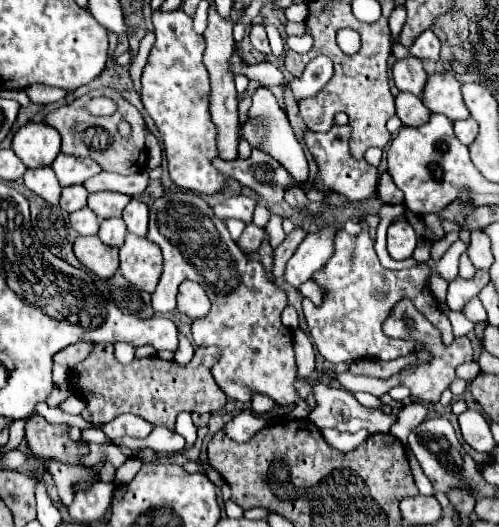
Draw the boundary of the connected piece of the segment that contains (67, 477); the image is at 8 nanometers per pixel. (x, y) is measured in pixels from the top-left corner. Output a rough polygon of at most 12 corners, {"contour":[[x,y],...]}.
{"contour":[[50,464],[64,506],[72,504],[74,484],[90,480],[102,466]]}

